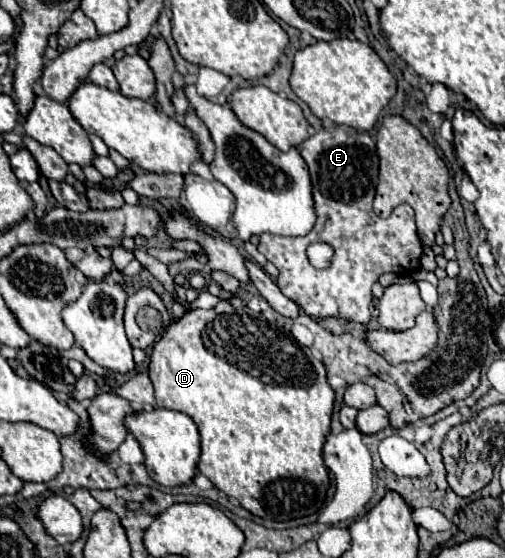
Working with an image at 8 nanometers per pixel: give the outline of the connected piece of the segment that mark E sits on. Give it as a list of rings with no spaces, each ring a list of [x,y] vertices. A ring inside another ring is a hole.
[[[346,125],[320,129],[316,135],[298,145],[298,151],[310,169],[312,199],[322,201],[322,207],[316,209],[316,217],[320,219],[306,237],[262,233],[258,251],[278,267],[280,275],[276,283],[280,291],[296,301],[306,315],[314,319],[340,317],[366,325],[370,321],[368,305],[372,301],[372,285],[384,273],[410,273],[414,241],[416,269],[420,267],[422,243],[416,233],[414,211],[410,205],[400,205],[388,219],[378,217],[372,211],[374,187],[378,179],[378,155],[376,143],[368,133],[360,133]],[[314,241],[324,241],[334,247],[332,265],[324,271],[314,269],[306,257],[306,247]]]

